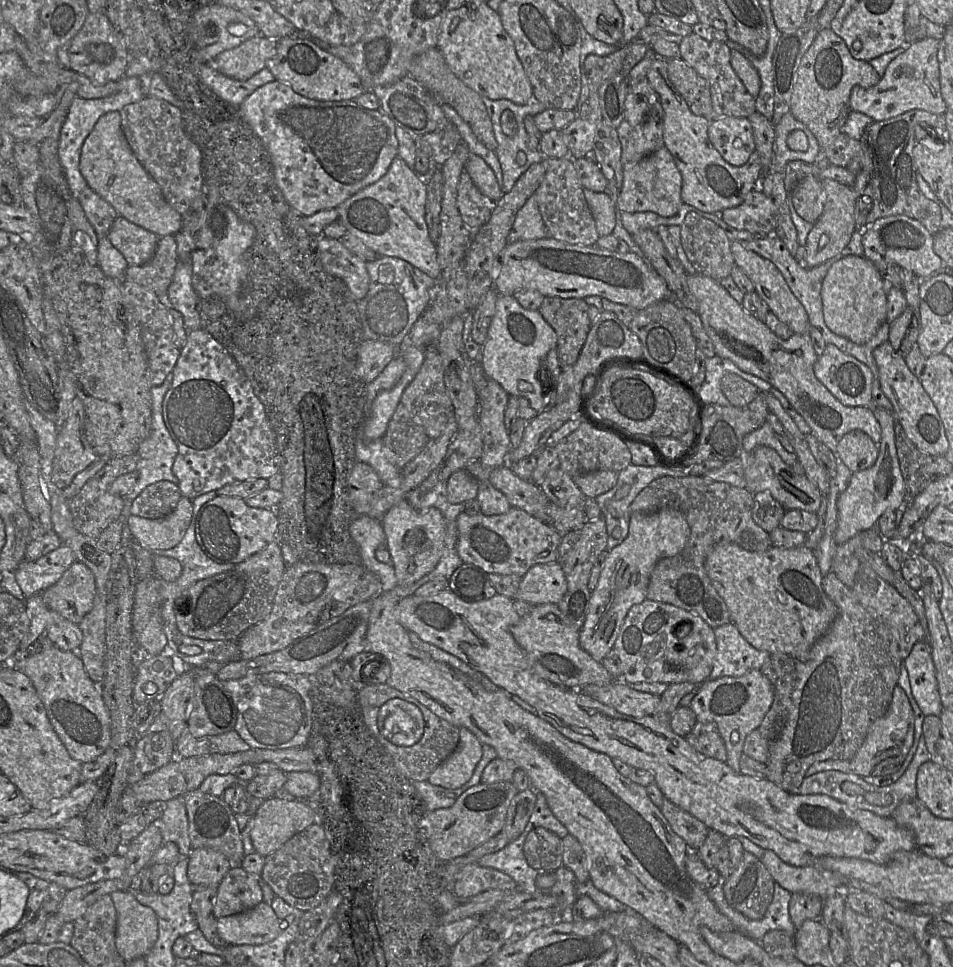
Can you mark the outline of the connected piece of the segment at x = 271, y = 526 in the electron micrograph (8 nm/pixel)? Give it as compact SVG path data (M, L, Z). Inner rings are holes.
M218 495L206 502L197 515L195 523L196 540L213 561L238 564L265 549L272 541L276 540L278 524L276 509L254 508L248 506L242 498Z

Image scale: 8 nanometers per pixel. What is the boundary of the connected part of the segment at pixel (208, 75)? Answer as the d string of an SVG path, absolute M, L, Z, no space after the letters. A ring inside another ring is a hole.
M198 63L194 65L193 72L200 80L202 90L231 106L240 106L257 88L275 80L274 75L266 67L244 81L225 76L212 64Z

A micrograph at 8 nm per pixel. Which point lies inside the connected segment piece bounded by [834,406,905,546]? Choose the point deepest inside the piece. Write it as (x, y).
(871, 492)

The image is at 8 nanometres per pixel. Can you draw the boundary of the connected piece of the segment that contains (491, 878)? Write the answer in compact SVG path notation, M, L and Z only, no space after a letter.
M478 863L461 867L454 883L457 898L471 898L488 890L520 891L514 880L507 874Z

